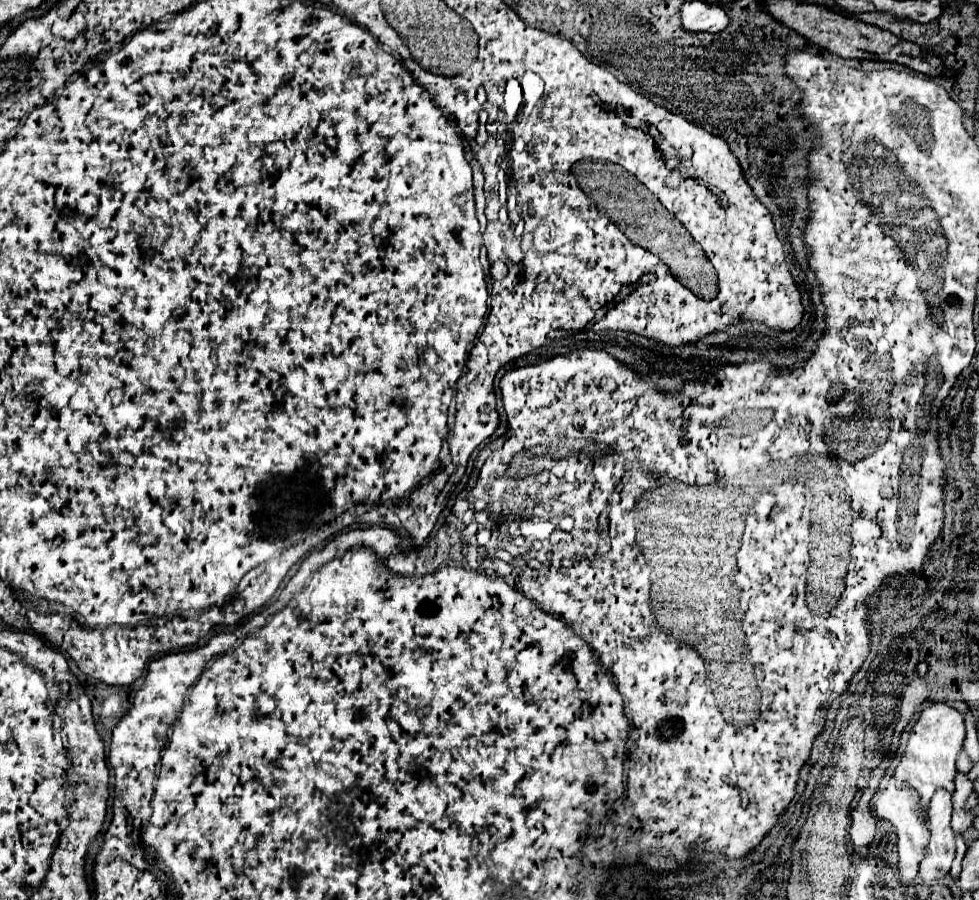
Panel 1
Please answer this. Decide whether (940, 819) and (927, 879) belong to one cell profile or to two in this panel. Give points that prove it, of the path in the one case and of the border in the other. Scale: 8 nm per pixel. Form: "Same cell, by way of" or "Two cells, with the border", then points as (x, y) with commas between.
Same cell, by way of (939, 849)

